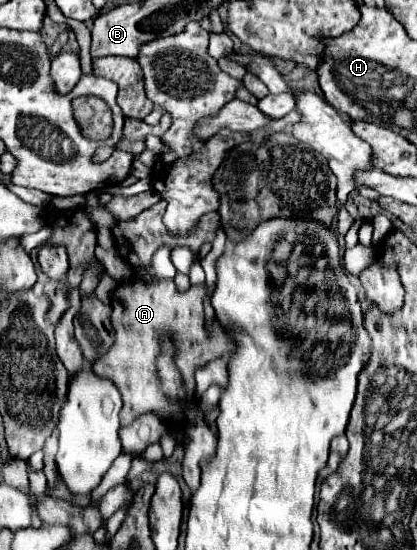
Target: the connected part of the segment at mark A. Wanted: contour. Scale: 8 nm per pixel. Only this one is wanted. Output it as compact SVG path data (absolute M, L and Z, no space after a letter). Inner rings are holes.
M139 279L123 281L113 291L111 323L115 327L115 343L105 355L93 361L93 371L111 379L119 389L123 397L121 425L129 425L141 413L155 413L181 425L181 417L177 411L173 411L177 403L165 399L165 395L161 395L161 387L157 387L157 351L161 331L169 331L173 335L173 343L177 343L177 359L173 363L177 363L177 369L185 379L185 391L189 391L189 395L195 393L195 371L233 349L229 333L225 327L221 327L221 323L217 323L217 319L213 319L211 327L205 325L205 295L207 285L195 285L185 293L179 293L173 281L145 285Z

